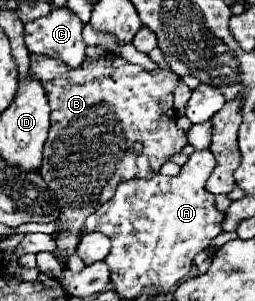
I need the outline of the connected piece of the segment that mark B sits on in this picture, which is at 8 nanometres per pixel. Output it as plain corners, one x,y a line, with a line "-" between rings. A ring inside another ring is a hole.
110,53
96,59
86,57
78,69
68,69
64,63
44,55
30,55
30,73
42,83
52,109
50,133
38,173
60,199
60,215
54,221
58,227
54,233
56,251
52,253
62,263
62,259
76,253
86,217
112,199
120,183
148,177
148,171
158,173
168,157
180,153
186,145
186,133
168,115
180,77
160,67
144,71
-
134,141
144,145
140,155
132,151

